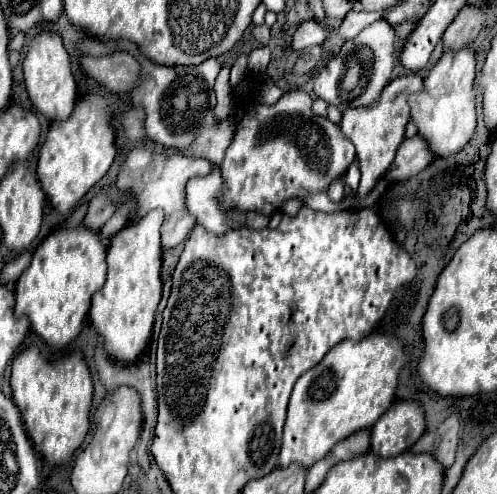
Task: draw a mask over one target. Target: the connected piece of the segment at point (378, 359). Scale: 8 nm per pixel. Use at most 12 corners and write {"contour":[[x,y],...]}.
{"contour":[[401,340],[333,346],[295,382],[279,464],[309,468],[395,398]]}

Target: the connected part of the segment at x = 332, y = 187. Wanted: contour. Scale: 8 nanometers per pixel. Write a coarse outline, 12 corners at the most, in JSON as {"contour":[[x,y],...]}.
{"contour":[[343,178],[331,180],[327,194],[333,202],[343,198]]}

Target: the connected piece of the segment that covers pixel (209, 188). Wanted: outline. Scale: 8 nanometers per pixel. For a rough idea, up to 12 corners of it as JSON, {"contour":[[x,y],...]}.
{"contour":[[220,166],[187,182],[185,208],[213,236],[233,228]]}

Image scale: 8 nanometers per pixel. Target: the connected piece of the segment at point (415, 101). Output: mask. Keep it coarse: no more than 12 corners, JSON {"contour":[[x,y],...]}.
{"contour":[[443,52],[411,96],[435,156],[475,130],[475,52]]}

